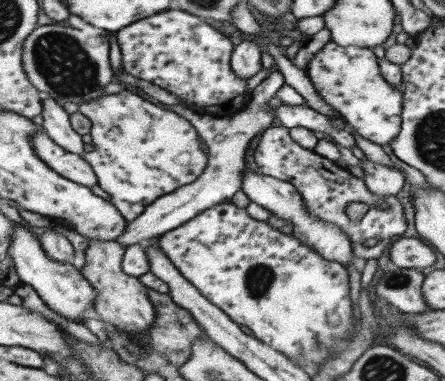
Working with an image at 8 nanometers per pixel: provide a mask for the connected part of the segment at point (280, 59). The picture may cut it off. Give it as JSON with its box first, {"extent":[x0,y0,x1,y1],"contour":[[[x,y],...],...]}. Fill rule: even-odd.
{"extent":[267,42,340,118],"contour":[[[271,42],[267,44],[267,53],[273,58],[273,67],[276,68],[282,76],[284,83],[291,86],[305,102],[306,107],[327,116],[328,118],[340,118],[339,113],[334,111],[313,88],[311,81],[305,74],[305,69],[298,69],[291,63],[291,60],[285,57],[282,49]]]}

